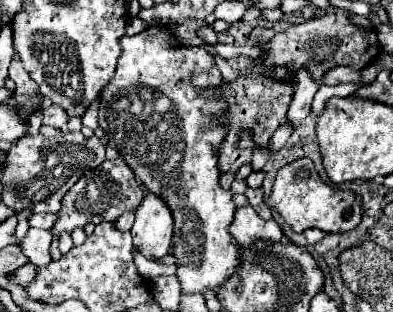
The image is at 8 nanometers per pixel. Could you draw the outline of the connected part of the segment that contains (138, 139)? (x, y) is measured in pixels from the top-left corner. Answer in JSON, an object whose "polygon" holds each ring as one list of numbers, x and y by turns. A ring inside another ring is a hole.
{"polygon":[[163,24,151,26,135,36,125,34,121,50,117,70,101,92,99,126,107,132,109,146,119,148,123,160,127,160,143,186,151,192,159,192,159,196,171,204,175,216,173,256,179,262,177,278,181,282,181,292,205,292,207,288,219,290,227,276,239,268,237,242,229,234,231,216,237,206,231,190,221,188,221,172,217,168,217,148,227,136,227,102,217,92,223,84,221,72,205,48,185,48,185,44],[205,90,213,90,215,96,205,98]]}

